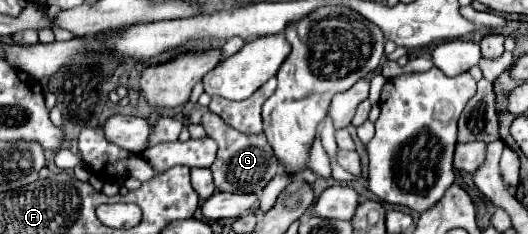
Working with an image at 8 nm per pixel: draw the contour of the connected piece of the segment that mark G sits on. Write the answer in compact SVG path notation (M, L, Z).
M205 112L201 118L201 124L203 124L205 132L219 144L217 158L211 164L213 182L215 182L217 190L235 192L235 194L261 194L261 190L269 182L267 174L277 174L281 168L281 162L277 160L265 134L241 134L235 128L231 128L229 124L225 124L213 112Z

